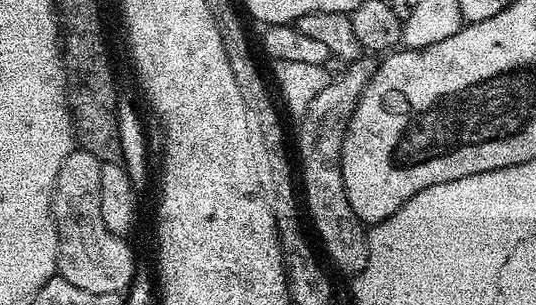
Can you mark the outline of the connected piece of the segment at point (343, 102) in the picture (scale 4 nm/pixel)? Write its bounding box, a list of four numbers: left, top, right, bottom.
[297,57,376,277]

